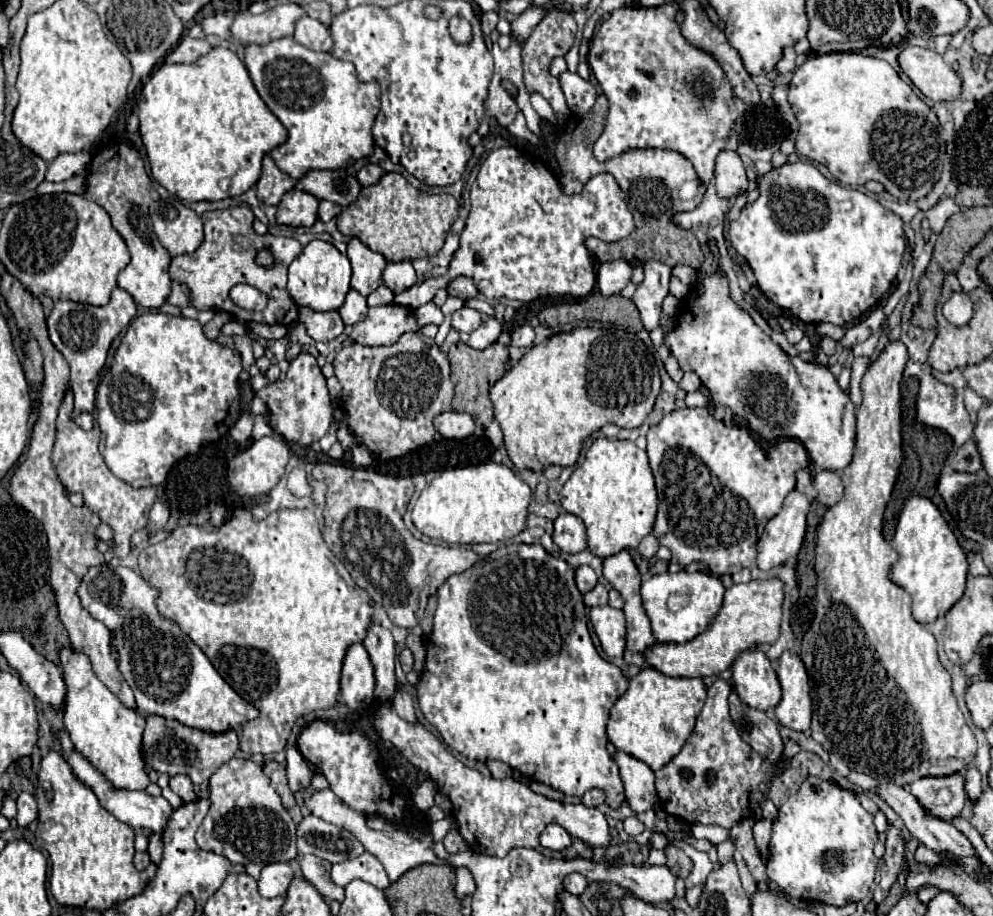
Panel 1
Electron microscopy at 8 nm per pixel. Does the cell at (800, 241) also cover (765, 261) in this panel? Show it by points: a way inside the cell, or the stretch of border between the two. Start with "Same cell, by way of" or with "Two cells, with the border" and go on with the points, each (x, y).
Same cell, by way of (783, 249), (767, 264)

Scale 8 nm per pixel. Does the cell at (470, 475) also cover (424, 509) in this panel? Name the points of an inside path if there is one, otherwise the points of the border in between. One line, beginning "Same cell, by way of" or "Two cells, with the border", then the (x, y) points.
Same cell, by way of (465, 500), (430, 517)

